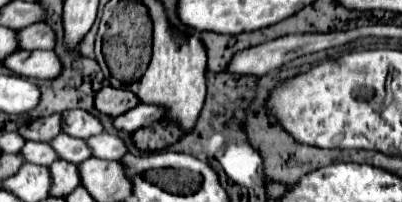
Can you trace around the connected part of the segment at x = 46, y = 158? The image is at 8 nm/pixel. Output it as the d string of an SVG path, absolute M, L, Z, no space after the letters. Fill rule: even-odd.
M27 141L25 147L19 151L19 155L25 155L25 163L35 163L35 165L51 165L57 161L55 151L47 143L35 143Z

